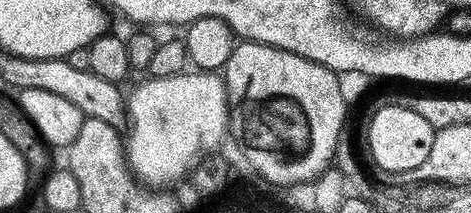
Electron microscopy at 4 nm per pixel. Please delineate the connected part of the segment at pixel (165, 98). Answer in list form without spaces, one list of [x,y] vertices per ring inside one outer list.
[[[183,72],[167,78],[147,77],[131,94],[124,106],[130,131],[124,134],[126,160],[134,177],[144,186],[170,188],[173,182],[189,175],[222,141],[228,138],[230,103],[226,101],[226,84],[214,72]]]

